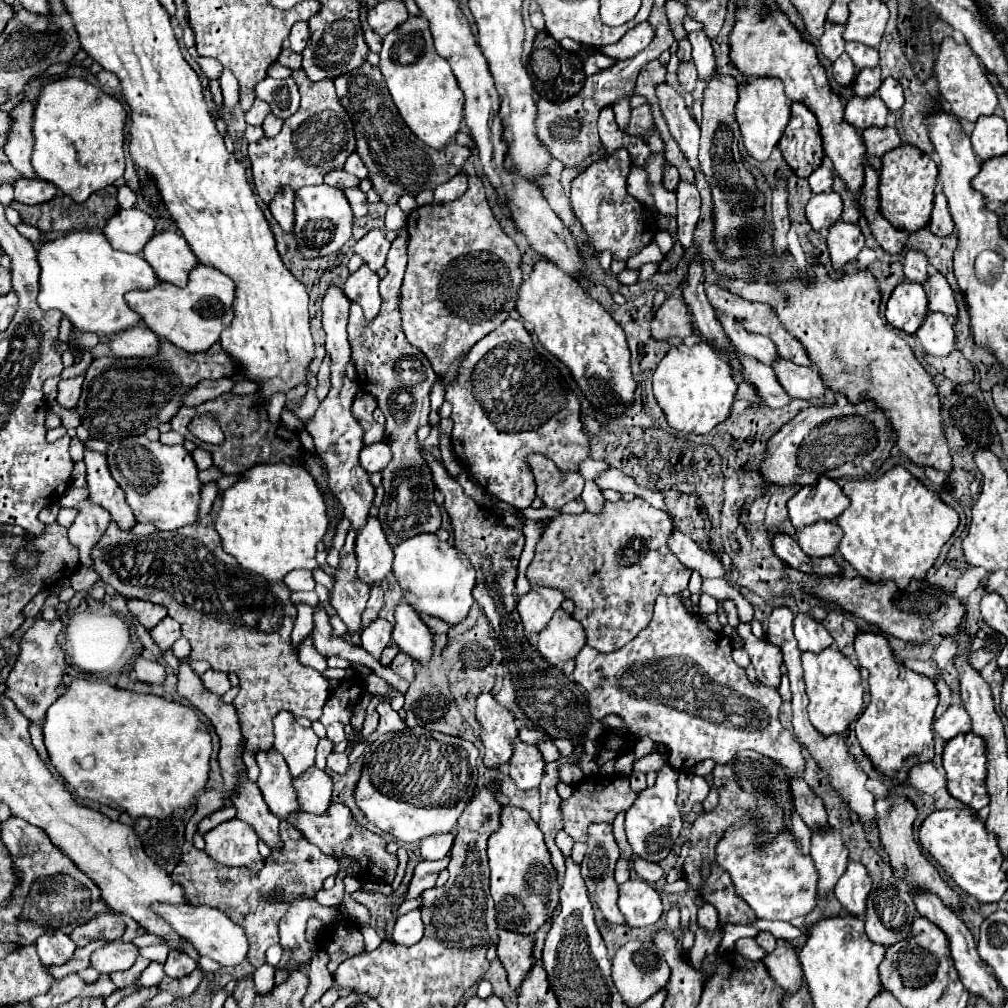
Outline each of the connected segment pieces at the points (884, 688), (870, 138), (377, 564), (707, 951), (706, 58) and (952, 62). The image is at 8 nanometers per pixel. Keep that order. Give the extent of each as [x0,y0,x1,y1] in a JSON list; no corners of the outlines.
[[855,633,937,781],[863,127,901,173],[355,517,393,585],[689,927,723,967],[687,31,715,81],[933,37,997,123]]

